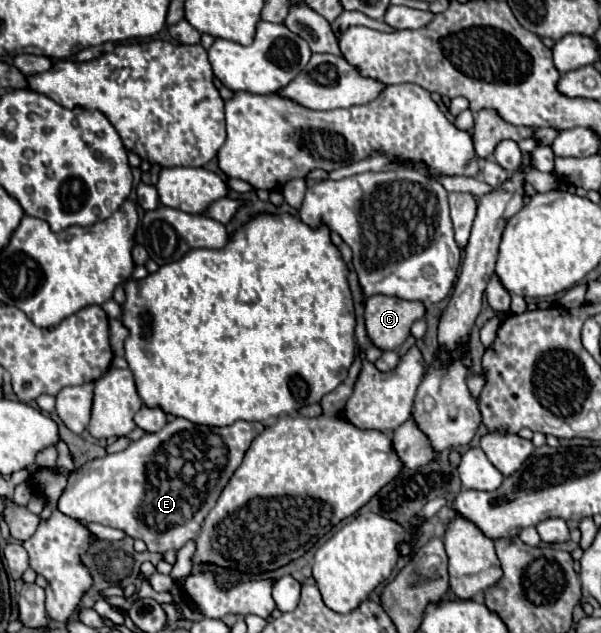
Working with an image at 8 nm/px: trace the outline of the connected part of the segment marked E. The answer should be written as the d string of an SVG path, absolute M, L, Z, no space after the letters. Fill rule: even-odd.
M172 418L162 430L144 434L140 440L132 442L126 450L116 452L116 454L106 454L104 458L90 460L90 462L86 462L82 468L74 470L74 472L70 474L70 478L68 478L68 486L66 486L64 494L62 494L60 500L58 500L58 510L64 512L66 516L72 516L72 518L76 518L76 520L82 520L82 522L98 522L98 524L102 524L102 526L112 526L112 528L124 530L130 538L140 538L140 540L144 540L144 544L148 546L148 552L164 554L164 552L168 552L168 550L180 550L188 540L192 540L192 538L200 532L200 526L202 526L204 518L208 516L208 512L214 508L214 504L216 504L220 492L224 490L224 486L228 484L228 480L232 478L232 474L236 472L236 468L242 464L242 458L244 458L246 450L250 448L250 442L252 442L262 430L264 430L264 424L260 424L260 422L246 422L246 420L238 420L238 422L230 424L230 426L222 426L222 428L220 428L220 426L202 426L202 424L194 424L194 422L186 420L186 418ZM158 462L178 462L178 464L180 464L180 466L178 466L178 482L170 480L168 470L158 472Z

